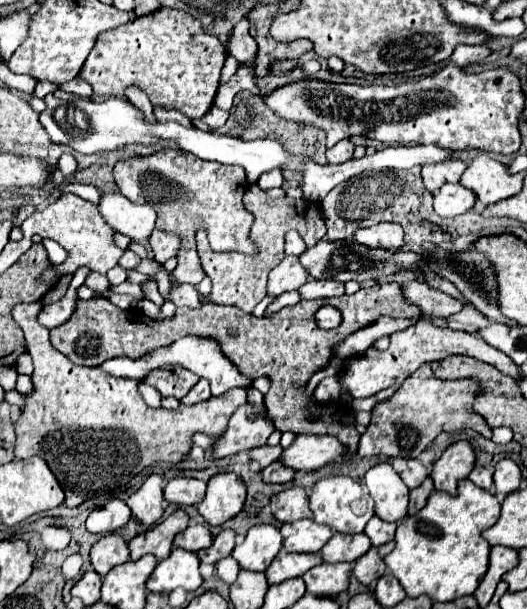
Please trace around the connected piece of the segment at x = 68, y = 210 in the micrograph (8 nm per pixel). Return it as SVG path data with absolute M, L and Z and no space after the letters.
M64 194L56 202L52 202L48 208L38 210L32 216L28 216L22 222L22 232L24 232L24 236L38 234L42 238L56 240L68 252L68 258L62 264L58 264L56 268L48 268L40 276L40 282L46 286L52 286L56 282L56 278L60 278L64 274L74 274L80 266L106 274L110 268L114 268L118 264L120 256L124 254L124 250L120 250L114 244L116 230L104 222L102 214L98 212L98 208L92 202L86 202L76 194Z

